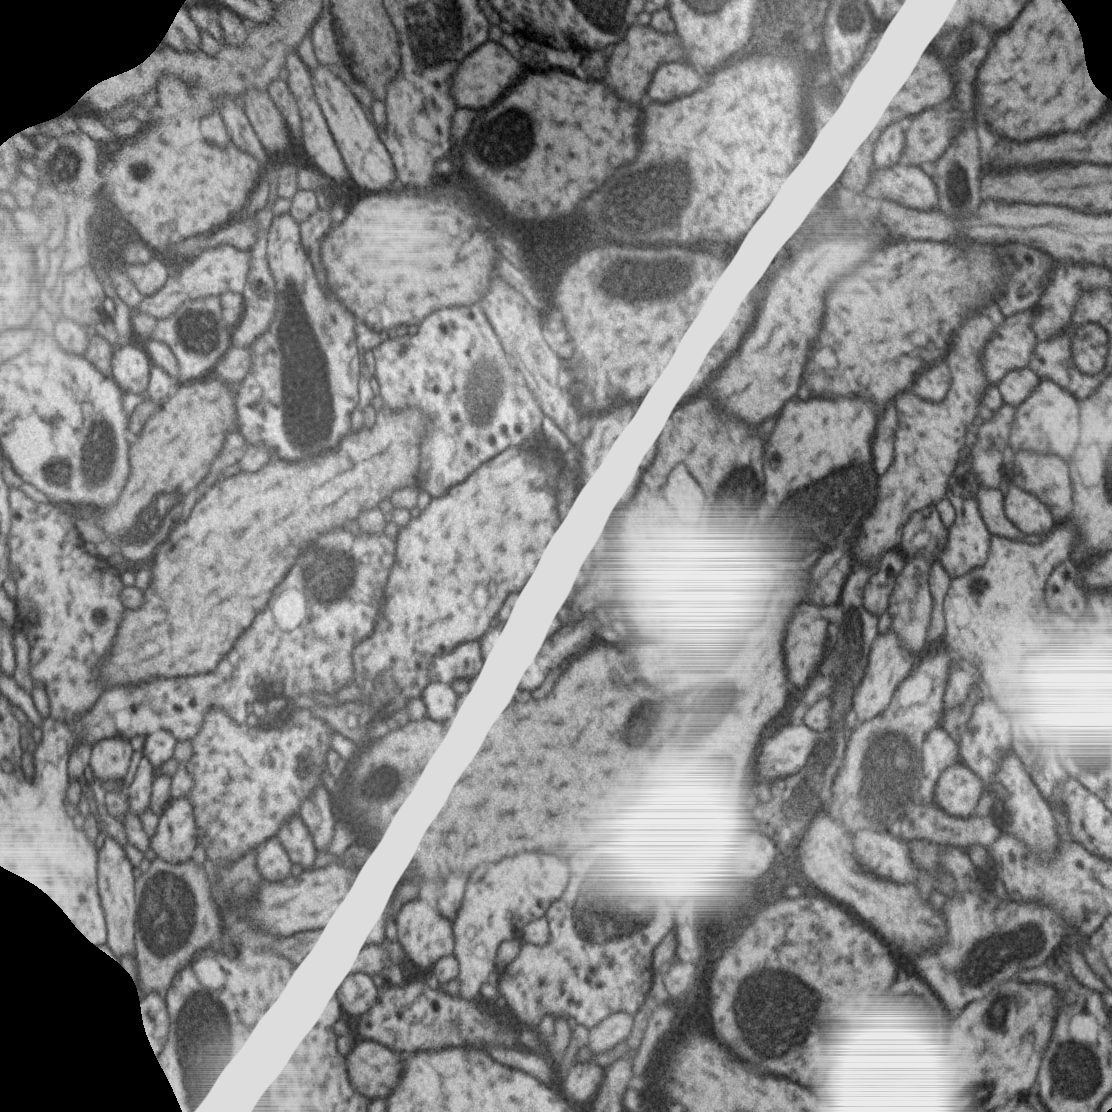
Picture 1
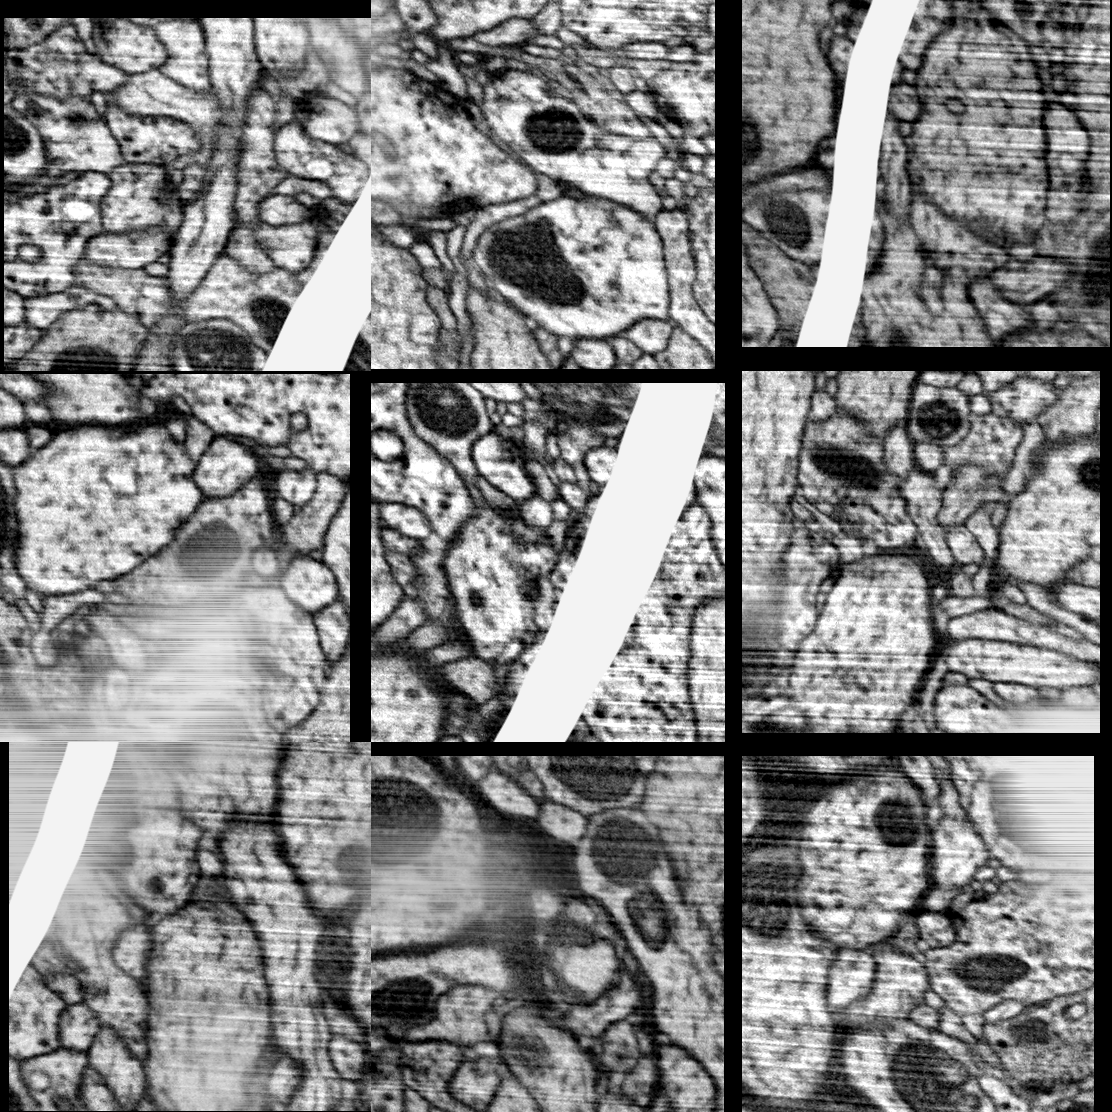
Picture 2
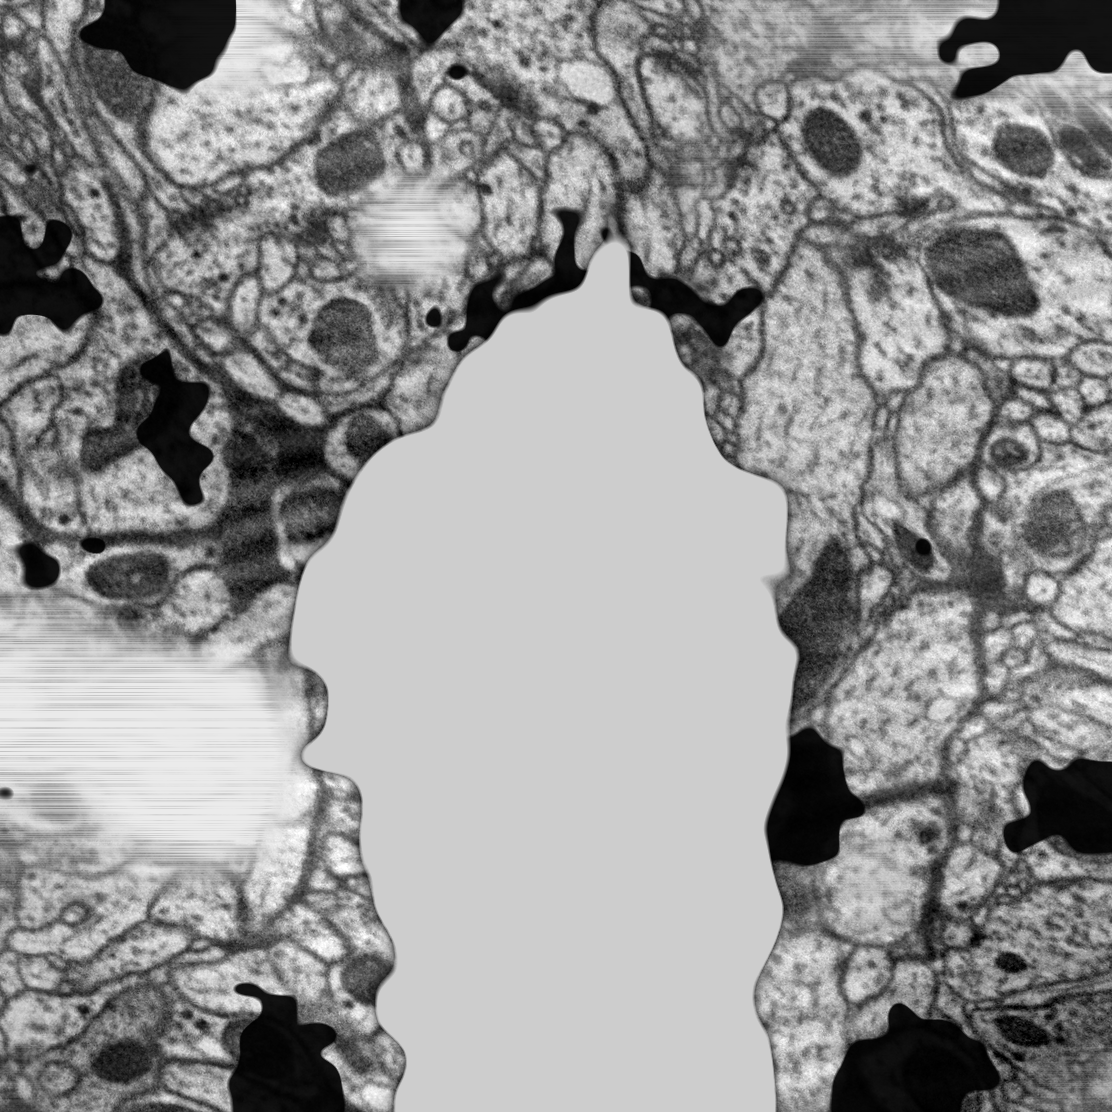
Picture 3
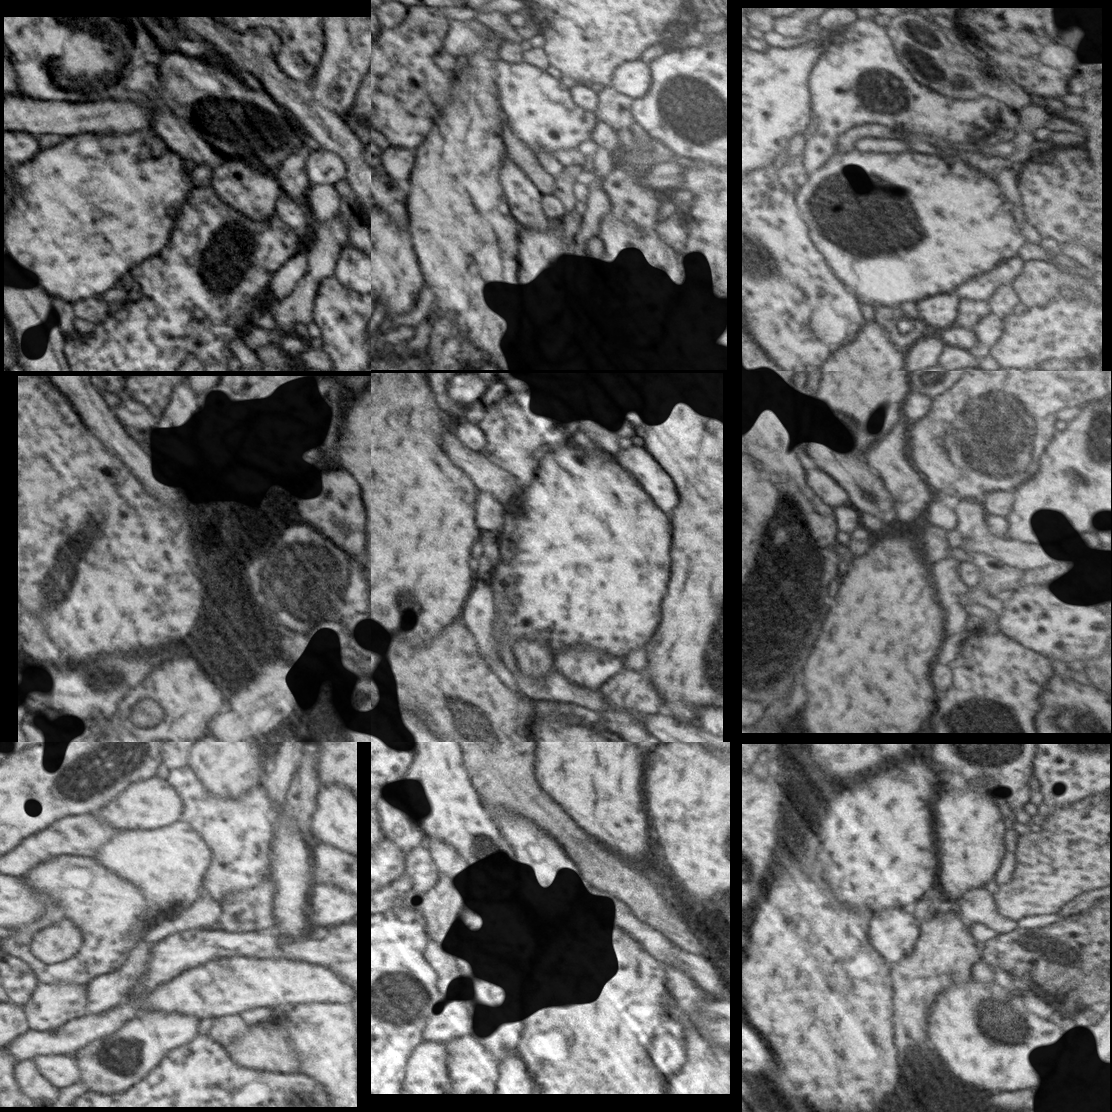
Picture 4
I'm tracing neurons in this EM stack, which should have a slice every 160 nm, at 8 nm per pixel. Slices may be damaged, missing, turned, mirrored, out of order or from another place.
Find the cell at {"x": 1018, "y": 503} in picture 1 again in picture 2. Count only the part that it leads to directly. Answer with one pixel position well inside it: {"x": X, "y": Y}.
{"x": 276, "y": 211}

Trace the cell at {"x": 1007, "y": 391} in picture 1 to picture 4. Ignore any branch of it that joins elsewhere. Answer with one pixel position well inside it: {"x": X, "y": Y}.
{"x": 452, "y": 1020}

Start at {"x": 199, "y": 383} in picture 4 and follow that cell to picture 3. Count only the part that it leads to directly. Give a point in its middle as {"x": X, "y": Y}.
{"x": 277, "y": 255}

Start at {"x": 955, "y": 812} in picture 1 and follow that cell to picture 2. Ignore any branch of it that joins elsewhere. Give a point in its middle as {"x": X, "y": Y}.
{"x": 475, "y": 1084}

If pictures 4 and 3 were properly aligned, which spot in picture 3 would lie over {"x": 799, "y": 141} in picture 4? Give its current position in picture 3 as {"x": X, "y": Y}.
{"x": 928, "y": 185}

